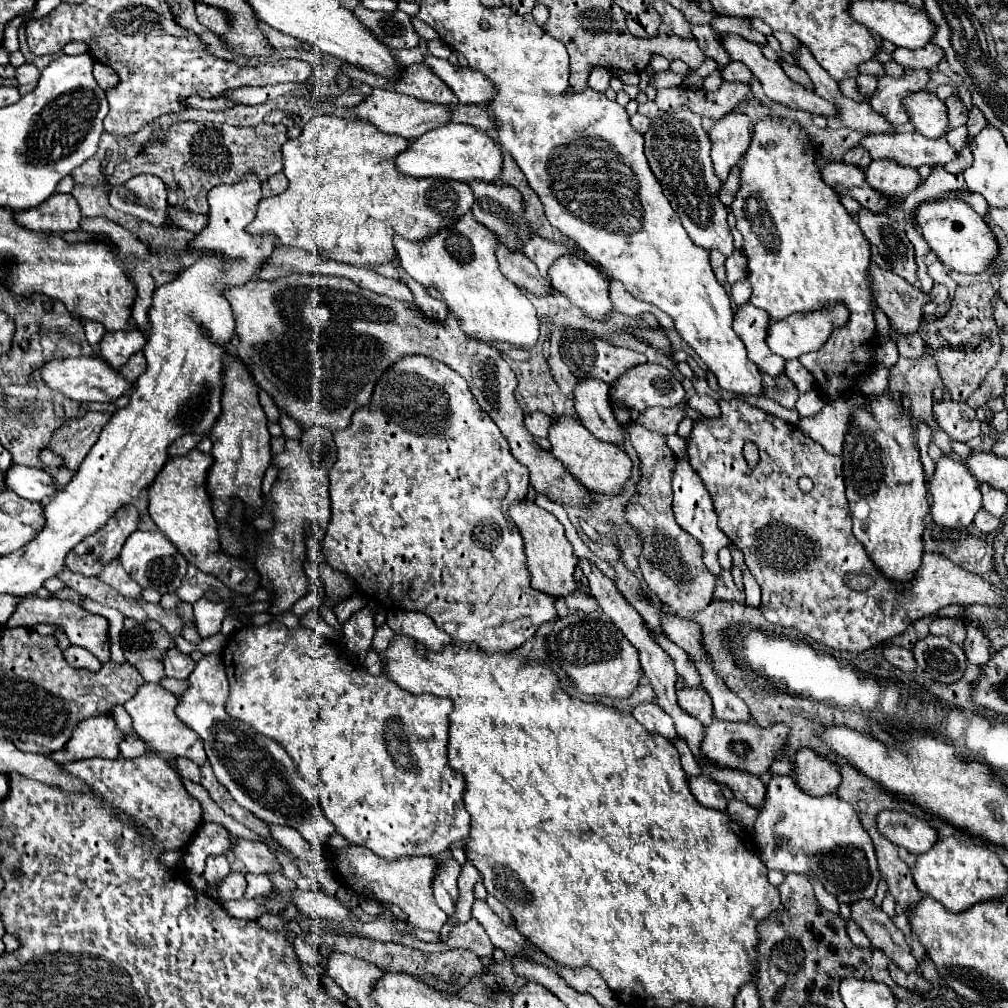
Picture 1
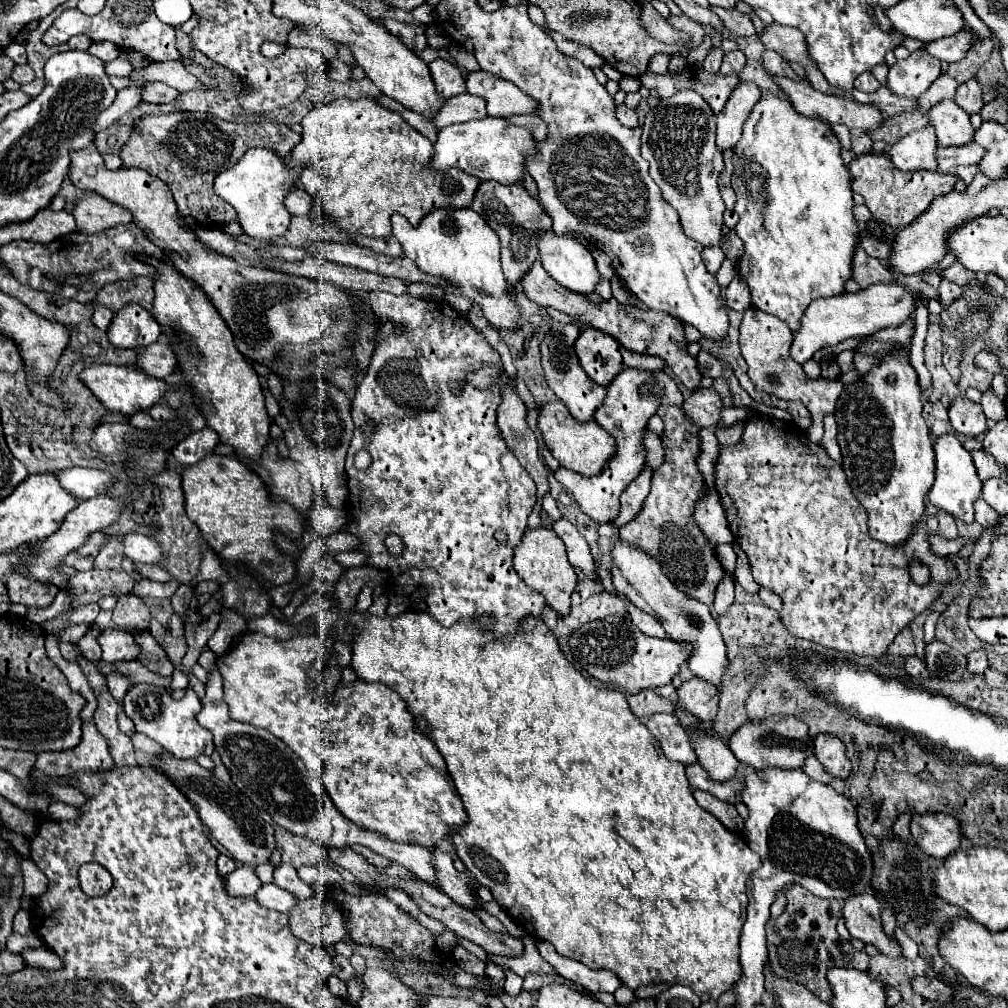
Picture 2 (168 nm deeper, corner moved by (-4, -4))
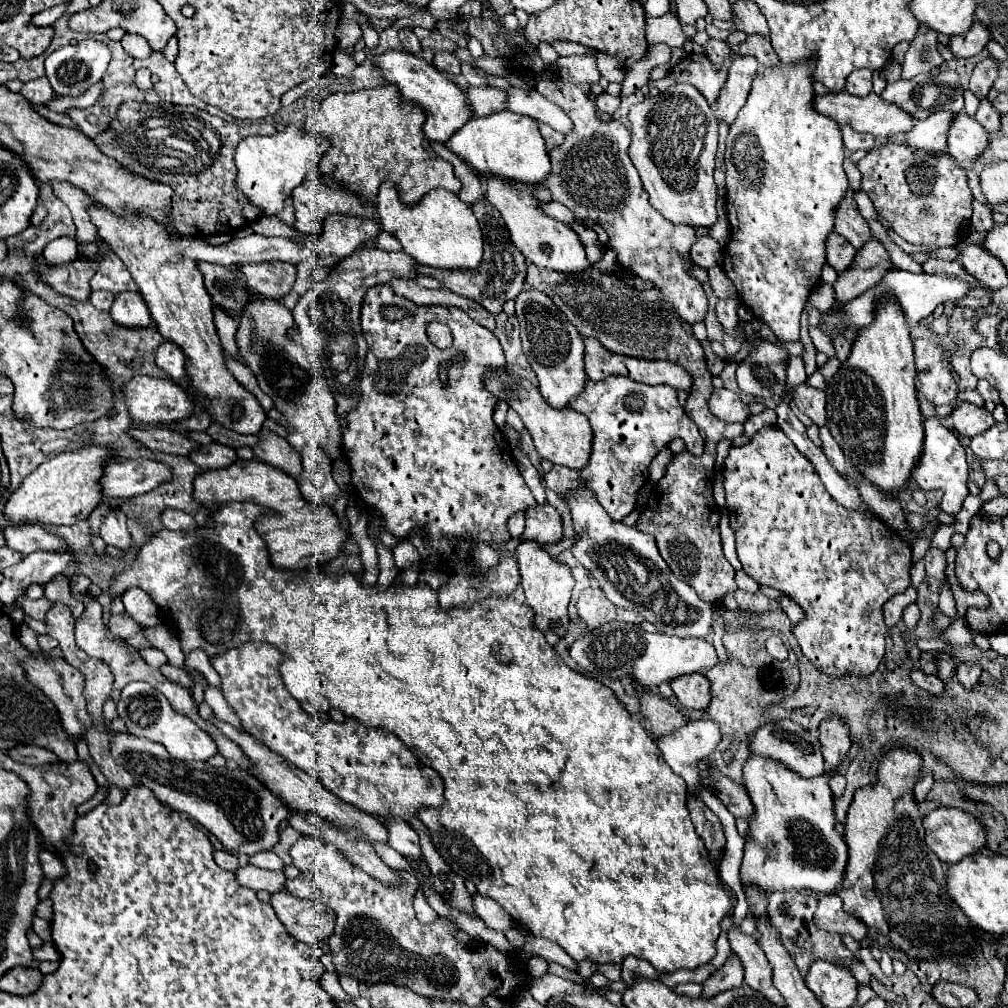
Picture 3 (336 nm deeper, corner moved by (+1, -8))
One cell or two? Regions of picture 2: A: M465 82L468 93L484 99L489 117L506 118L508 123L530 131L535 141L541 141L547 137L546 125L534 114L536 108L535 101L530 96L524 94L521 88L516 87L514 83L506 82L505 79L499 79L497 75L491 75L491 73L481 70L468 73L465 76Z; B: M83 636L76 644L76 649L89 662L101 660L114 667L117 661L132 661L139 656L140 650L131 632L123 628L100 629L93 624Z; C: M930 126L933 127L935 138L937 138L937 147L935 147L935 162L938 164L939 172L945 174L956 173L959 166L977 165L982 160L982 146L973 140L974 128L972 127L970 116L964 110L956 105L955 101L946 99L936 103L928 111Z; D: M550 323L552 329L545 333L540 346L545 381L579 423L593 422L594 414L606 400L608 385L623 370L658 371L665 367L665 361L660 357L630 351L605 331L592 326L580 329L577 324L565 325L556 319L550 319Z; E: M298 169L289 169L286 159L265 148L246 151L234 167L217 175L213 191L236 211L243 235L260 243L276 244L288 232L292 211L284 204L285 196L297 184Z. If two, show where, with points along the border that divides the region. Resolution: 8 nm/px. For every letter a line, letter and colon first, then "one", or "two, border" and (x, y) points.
A: two, border (533, 113), (515, 114), (506, 118)
B: two, border (99, 628), (95, 637), (101, 648), (101, 659)
C: two, border (972, 140), (970, 139), (957, 146), (937, 144)
D: two, border (582, 329), (574, 340), (573, 353), (585, 374), (606, 388)
E: one

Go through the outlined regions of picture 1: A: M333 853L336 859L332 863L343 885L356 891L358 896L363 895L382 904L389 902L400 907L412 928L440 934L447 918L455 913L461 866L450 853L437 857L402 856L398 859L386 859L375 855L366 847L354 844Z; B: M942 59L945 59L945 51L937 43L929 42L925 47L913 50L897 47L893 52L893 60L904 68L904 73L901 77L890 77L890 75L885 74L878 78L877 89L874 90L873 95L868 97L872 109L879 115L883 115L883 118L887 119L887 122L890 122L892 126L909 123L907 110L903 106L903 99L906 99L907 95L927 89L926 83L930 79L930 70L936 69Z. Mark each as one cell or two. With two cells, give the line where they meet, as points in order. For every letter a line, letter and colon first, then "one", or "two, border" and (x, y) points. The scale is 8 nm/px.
A: two, border (436, 857), (437, 867), (436, 875), (432, 879), (432, 893), (434, 902), (447, 917)
B: two, border (904, 68), (909, 66), (912, 69), (929, 70)

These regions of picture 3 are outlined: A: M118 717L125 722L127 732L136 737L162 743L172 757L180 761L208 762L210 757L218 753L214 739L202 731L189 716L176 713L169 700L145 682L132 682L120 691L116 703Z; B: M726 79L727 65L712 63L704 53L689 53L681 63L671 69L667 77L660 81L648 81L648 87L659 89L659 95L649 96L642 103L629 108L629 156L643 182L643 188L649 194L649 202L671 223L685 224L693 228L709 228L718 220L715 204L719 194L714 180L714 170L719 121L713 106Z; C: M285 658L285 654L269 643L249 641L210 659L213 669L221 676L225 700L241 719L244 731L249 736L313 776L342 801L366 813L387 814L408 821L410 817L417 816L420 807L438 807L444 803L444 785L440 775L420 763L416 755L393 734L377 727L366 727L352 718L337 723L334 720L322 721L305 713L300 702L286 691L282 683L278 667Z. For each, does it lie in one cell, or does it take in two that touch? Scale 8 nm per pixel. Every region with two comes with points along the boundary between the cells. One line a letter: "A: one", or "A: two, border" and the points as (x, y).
A: one
B: two, border (661, 92), (676, 82), (689, 82), (712, 106)
C: one

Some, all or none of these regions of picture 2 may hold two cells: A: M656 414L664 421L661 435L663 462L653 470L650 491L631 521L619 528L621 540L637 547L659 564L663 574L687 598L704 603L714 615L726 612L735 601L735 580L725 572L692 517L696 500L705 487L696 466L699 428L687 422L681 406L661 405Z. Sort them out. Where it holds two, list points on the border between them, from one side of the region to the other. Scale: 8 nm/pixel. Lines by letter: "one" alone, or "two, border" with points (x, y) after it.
A: two, border (725, 572), (715, 587), (714, 598), (710, 607)

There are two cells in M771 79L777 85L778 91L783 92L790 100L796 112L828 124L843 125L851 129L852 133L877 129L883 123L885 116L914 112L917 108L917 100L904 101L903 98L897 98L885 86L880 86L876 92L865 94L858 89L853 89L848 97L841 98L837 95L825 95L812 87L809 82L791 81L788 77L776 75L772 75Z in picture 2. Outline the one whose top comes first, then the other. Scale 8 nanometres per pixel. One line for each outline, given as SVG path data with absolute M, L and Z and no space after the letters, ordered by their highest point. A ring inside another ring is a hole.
M772 75L771 79L777 85L778 91L783 92L786 98L790 100L795 111L804 117L819 119L828 124L840 124L851 129L852 133L877 129L885 119L885 115L876 106L856 102L850 96L841 98L837 95L825 95L812 87L809 82L791 81L788 77Z
M880 86L876 92L865 94L858 89L853 89L849 96L856 102L876 106L885 116L914 112L914 109L917 108L917 100L904 101L903 98L897 98L885 86Z

